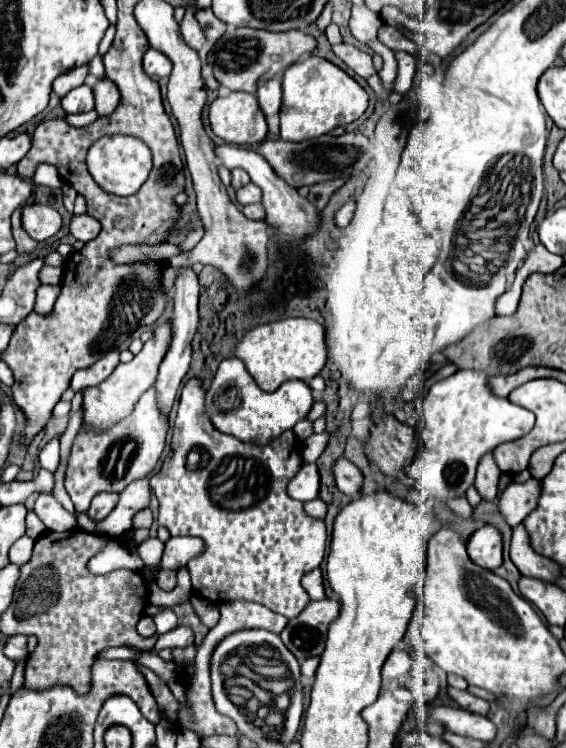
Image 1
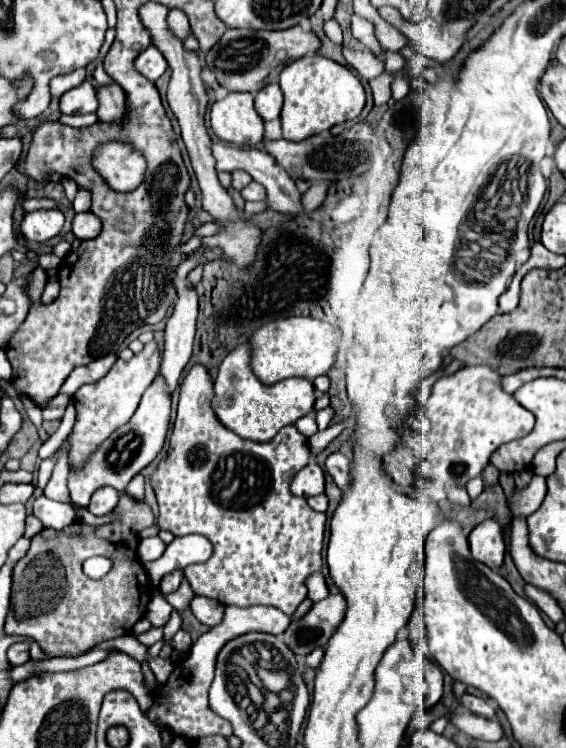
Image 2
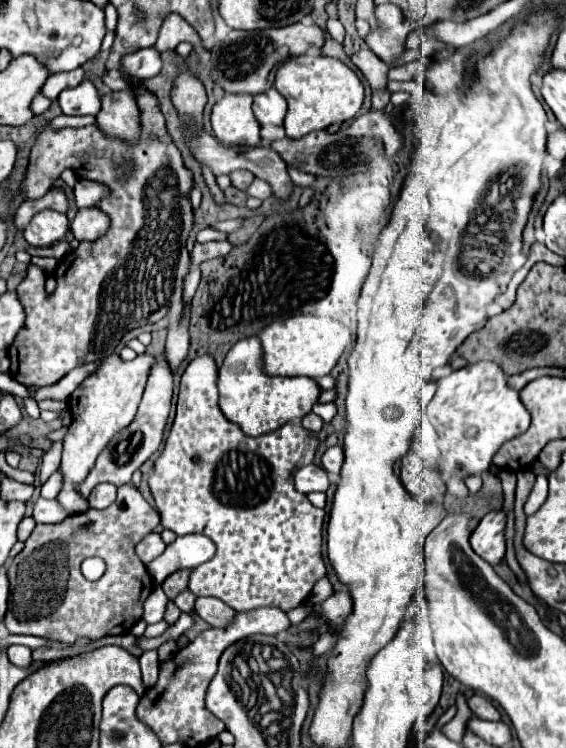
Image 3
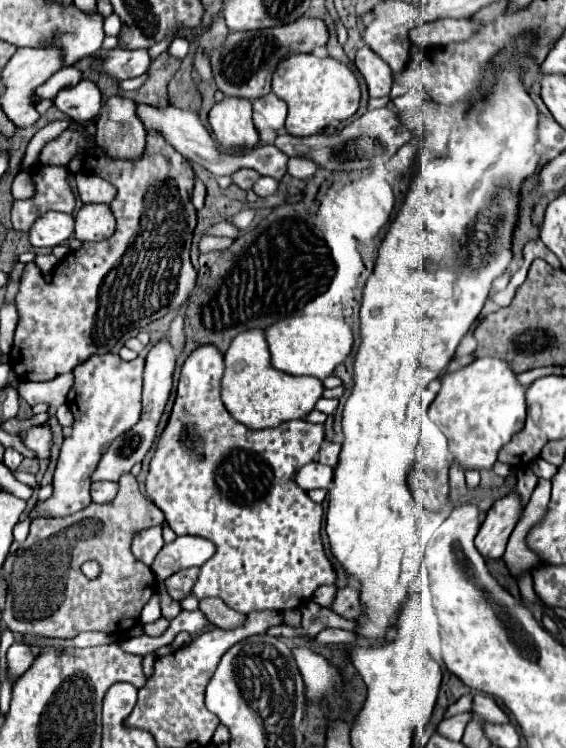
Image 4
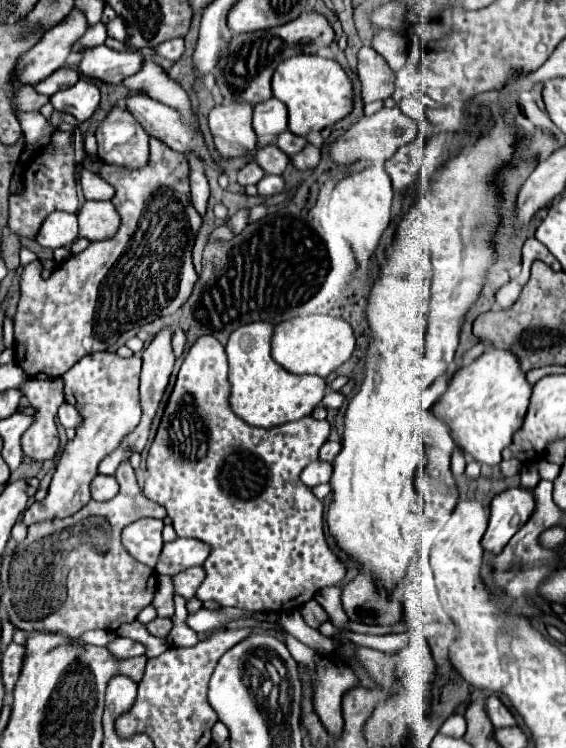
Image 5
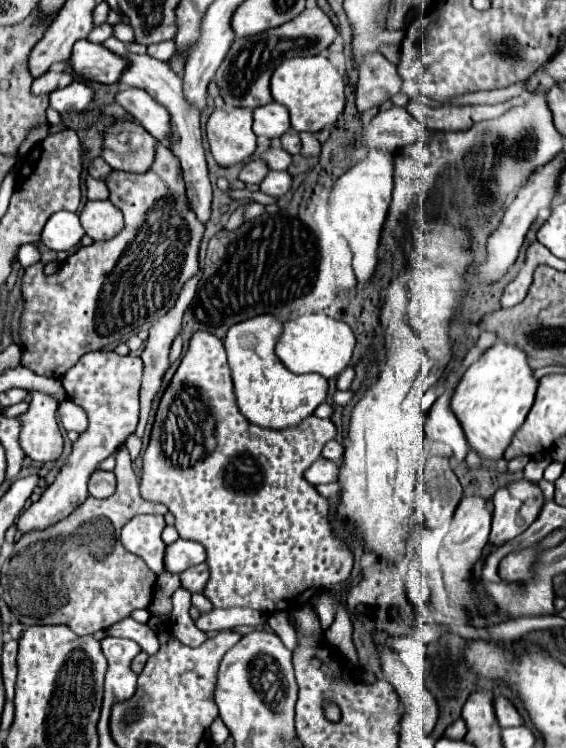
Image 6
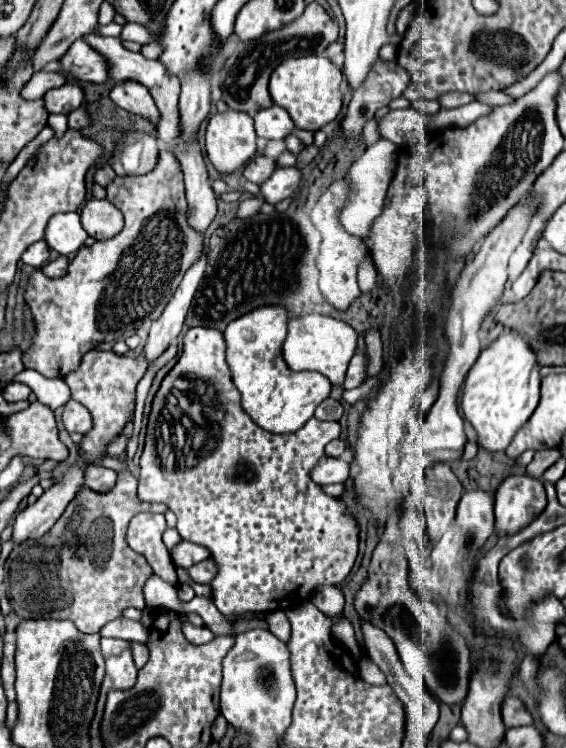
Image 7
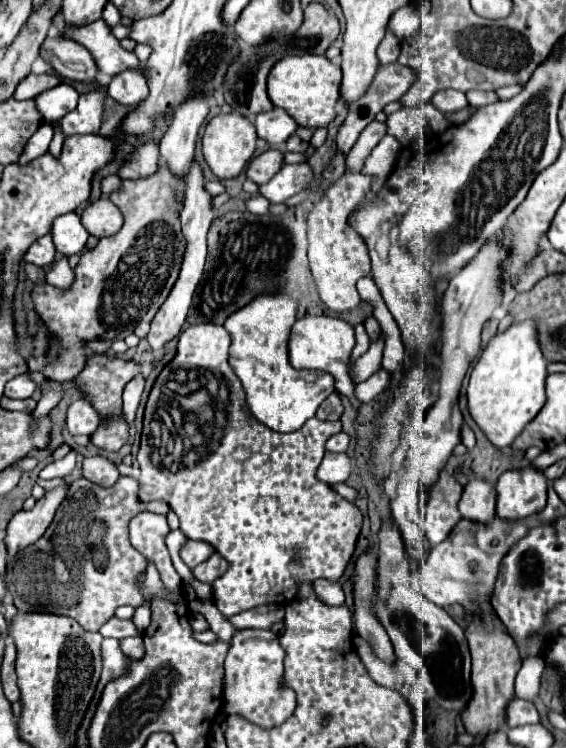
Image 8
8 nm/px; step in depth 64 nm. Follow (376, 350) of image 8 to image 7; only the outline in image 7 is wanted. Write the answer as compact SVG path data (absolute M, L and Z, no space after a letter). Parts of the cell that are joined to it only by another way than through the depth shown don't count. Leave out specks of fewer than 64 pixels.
M356 354L352 360L350 360L350 366L348 366L348 372L346 372L346 380L342 384L344 390L350 390L350 388L356 388L362 384L366 376L366 358L362 354Z

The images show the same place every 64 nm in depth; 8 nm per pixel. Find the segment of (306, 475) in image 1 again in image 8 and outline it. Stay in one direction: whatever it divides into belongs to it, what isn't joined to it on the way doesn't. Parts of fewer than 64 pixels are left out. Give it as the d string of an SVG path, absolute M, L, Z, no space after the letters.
M326 452L324 460L320 462L318 470L316 470L318 480L326 482L326 484L338 484L338 482L346 482L346 478L350 476L350 458L346 454L334 454L334 452Z

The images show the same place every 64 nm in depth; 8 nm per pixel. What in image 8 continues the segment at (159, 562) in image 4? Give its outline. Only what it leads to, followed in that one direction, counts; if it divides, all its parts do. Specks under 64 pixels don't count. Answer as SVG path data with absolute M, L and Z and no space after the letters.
M186 540L186 544L180 550L180 558L188 568L198 566L200 562L204 562L206 558L210 558L214 554L214 548L206 542L194 542L194 540Z

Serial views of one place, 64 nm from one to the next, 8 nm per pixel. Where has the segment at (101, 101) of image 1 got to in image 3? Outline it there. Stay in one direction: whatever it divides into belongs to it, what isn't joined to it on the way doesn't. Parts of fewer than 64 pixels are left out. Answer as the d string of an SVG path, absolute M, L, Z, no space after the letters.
M130 90L120 92L108 92L100 96L102 110L98 112L96 120L104 134L134 142L140 134L140 122L138 122L138 106Z

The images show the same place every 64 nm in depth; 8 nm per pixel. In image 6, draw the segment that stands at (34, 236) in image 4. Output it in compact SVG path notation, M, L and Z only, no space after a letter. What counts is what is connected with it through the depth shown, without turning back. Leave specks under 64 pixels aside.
M56 212L48 218L40 242L50 250L74 252L80 246L80 238L84 236L84 228L78 222L78 214L74 212Z

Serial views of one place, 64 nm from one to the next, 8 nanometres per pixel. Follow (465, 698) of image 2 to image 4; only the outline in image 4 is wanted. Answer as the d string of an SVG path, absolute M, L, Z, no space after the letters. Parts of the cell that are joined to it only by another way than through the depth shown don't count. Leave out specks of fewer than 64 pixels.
M476 694L474 702L472 702L472 712L476 716L480 716L480 720L484 722L492 722L492 724L506 724L508 716L504 714L504 710L494 702L492 696L484 696L484 694Z

